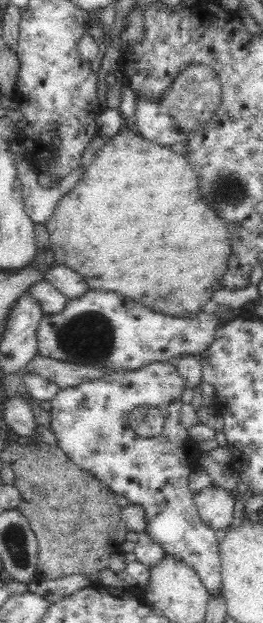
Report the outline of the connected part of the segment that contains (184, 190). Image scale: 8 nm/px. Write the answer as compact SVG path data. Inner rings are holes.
M122 116L122 125L117 134L108 138L105 145L101 147L100 153L93 158L93 161L86 167L83 177L72 187L55 205L53 215L46 221L46 229L50 235L50 244L55 252L55 262L67 266L69 269L81 275L82 280L92 290L103 290L106 292L117 292L125 297L131 297L137 303L151 308L157 313L170 315L171 317L191 317L201 307L212 304L213 291L222 289L223 273L227 271L227 263L231 255L231 242L229 241L229 230L227 222L211 208L199 192L199 173L191 166L186 155L175 153L169 146L161 146L157 143L142 138L133 130L129 130L125 121L132 121L131 118Z

